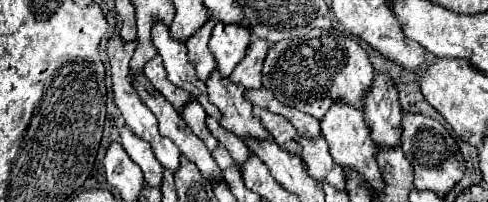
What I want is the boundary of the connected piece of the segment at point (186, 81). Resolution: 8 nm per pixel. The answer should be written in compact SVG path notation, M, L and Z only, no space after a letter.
M155 25L153 27L153 45L157 47L157 51L163 59L163 65L167 69L167 79L175 87L189 91L203 105L207 115L211 115L215 121L221 121L221 113L209 101L205 83L199 83L199 79L195 75L195 69L191 67L191 63L187 59L187 47L179 41L171 39L169 29L165 25Z

